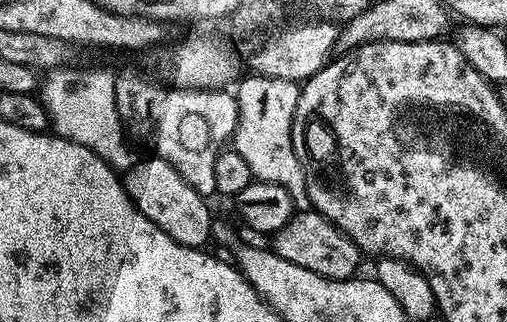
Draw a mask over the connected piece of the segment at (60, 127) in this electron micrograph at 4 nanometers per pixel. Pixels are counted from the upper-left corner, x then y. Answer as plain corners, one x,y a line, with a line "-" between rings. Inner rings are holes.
71,66
55,69
49,73
49,76
50,79
43,81
40,96
44,108
50,115
51,131
63,140
86,146
94,154
98,154
98,158
102,158
110,167
116,169
117,173
123,174
133,168
138,162
138,156
132,153
132,148
128,145
128,136
124,133
126,124
121,120
116,105
116,76
108,72
83,72
82,69
71,68

